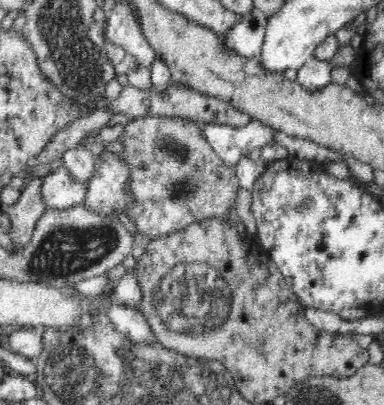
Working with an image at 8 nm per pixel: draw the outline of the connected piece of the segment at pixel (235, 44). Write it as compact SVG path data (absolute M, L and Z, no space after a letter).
M252 7L247 13L239 15L239 19L220 35L221 48L242 58L259 58L265 38L269 16L260 9Z

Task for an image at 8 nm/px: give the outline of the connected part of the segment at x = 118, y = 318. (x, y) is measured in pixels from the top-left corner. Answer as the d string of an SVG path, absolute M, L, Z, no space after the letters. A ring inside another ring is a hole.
M115 304L109 316L111 324L131 342L140 345L154 345L159 342L148 320L138 309Z

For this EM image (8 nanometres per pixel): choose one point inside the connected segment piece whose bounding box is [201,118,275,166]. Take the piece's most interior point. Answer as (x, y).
(231, 143)

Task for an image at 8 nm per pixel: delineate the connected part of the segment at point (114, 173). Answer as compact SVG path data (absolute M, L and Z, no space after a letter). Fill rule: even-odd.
M105 148L99 156L94 158L94 176L88 180L86 186L86 198L84 207L92 209L102 215L116 216L116 209L120 208L125 214L133 205L133 198L130 197L129 189L126 189L126 182L129 179L129 168L125 162L119 162L119 158L108 152Z

